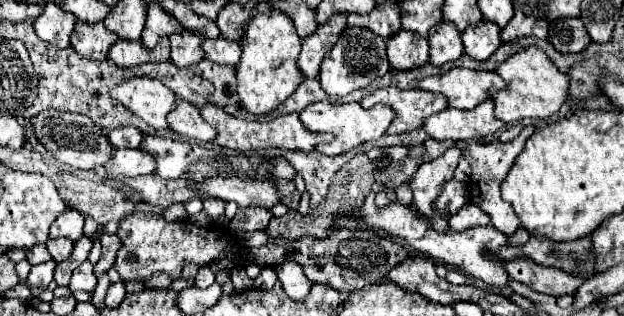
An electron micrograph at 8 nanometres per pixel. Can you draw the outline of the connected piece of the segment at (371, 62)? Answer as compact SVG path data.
M346 27L340 33L336 45L330 49L330 53L326 53L326 57L320 65L318 81L330 97L344 97L356 89L368 87L376 77L386 75L388 69L390 69L390 63L386 57L386 41L382 37L370 33L370 29Z

